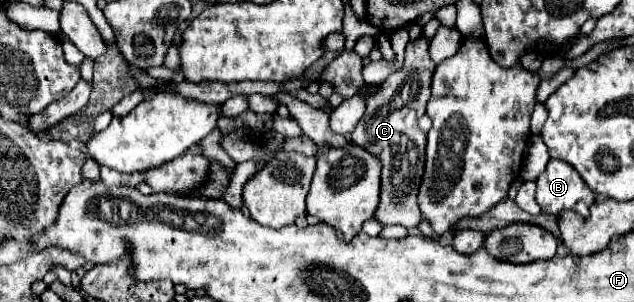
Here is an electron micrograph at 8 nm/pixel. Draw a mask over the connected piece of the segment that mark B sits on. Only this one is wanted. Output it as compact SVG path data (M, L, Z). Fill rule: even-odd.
M550 160L536 184L536 200L546 214L574 210L588 216L588 208L596 202L596 192L590 192L590 188L582 184L582 176L562 160Z

